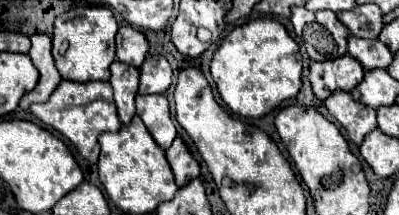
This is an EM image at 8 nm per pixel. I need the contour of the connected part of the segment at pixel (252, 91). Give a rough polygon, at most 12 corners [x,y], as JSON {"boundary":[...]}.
{"boundary":[[272,18],[234,28],[210,72],[260,118],[300,90],[302,56]]}

